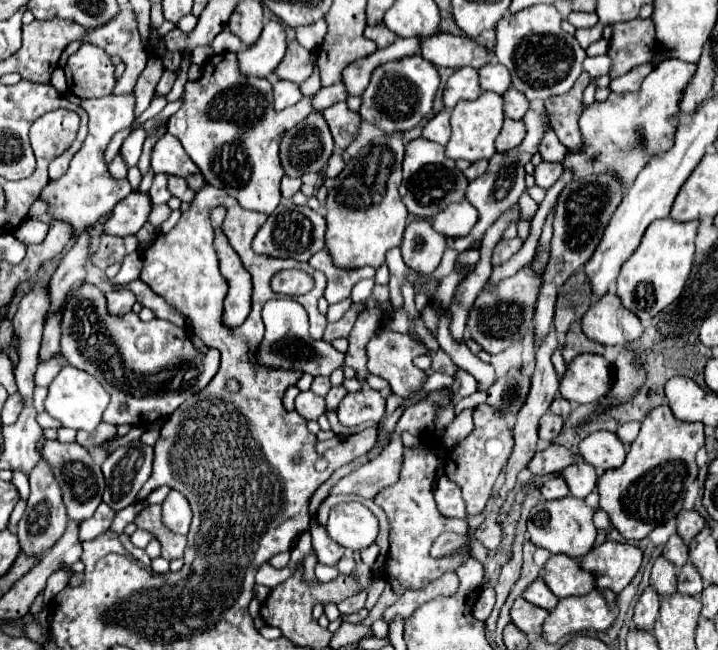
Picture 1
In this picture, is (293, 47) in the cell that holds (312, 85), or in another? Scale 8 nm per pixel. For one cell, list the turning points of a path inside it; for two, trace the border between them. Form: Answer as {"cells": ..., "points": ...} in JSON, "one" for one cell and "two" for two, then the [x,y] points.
{"cells":"two","points":[[299,85],[302,84],[302,82],[305,82],[311,76],[311,71],[313,71],[313,62],[311,61],[312,53]]}

